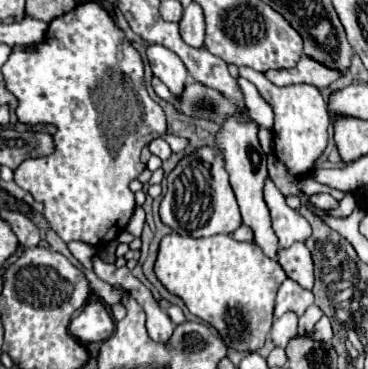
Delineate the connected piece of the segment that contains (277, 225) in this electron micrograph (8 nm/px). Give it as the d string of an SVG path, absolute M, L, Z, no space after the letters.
M266 179L264 185L264 201L270 209L272 229L280 241L280 249L286 249L296 241L304 243L312 235L310 223L296 209L290 209L286 205L284 195L276 189L276 185L270 179Z

